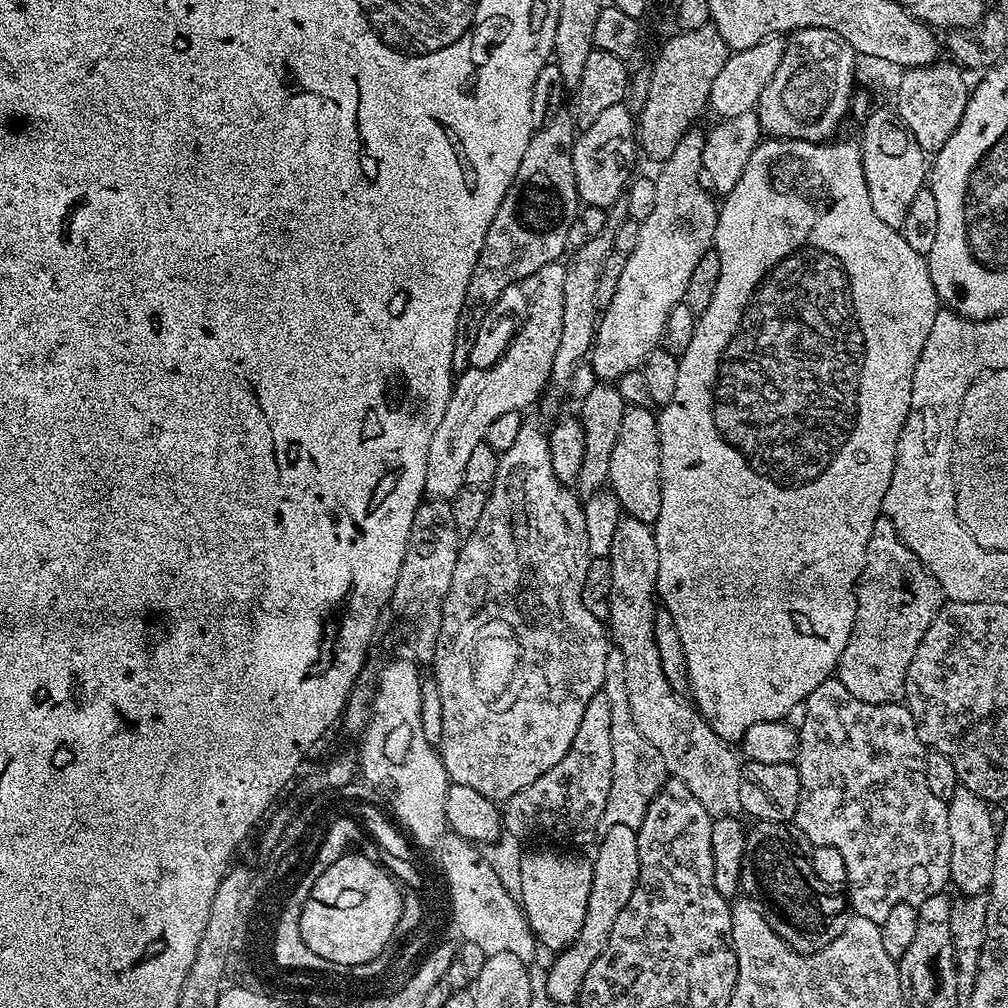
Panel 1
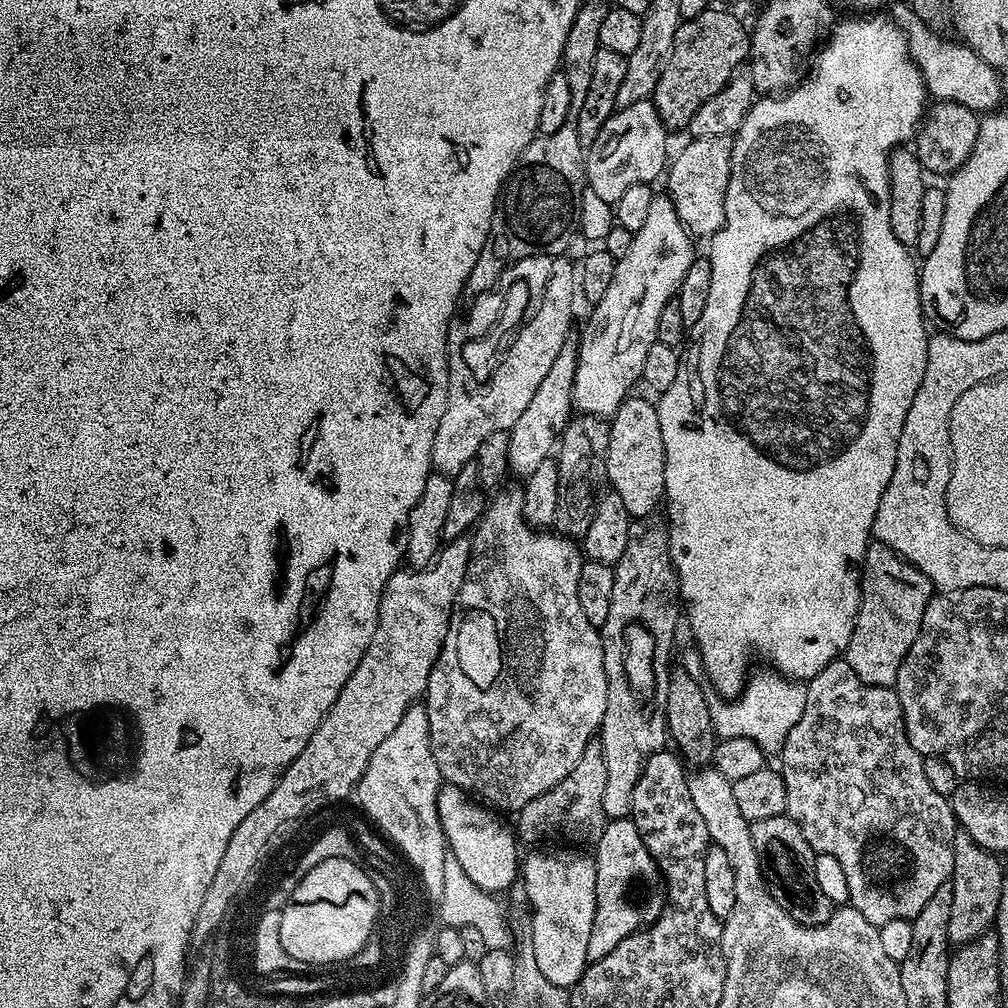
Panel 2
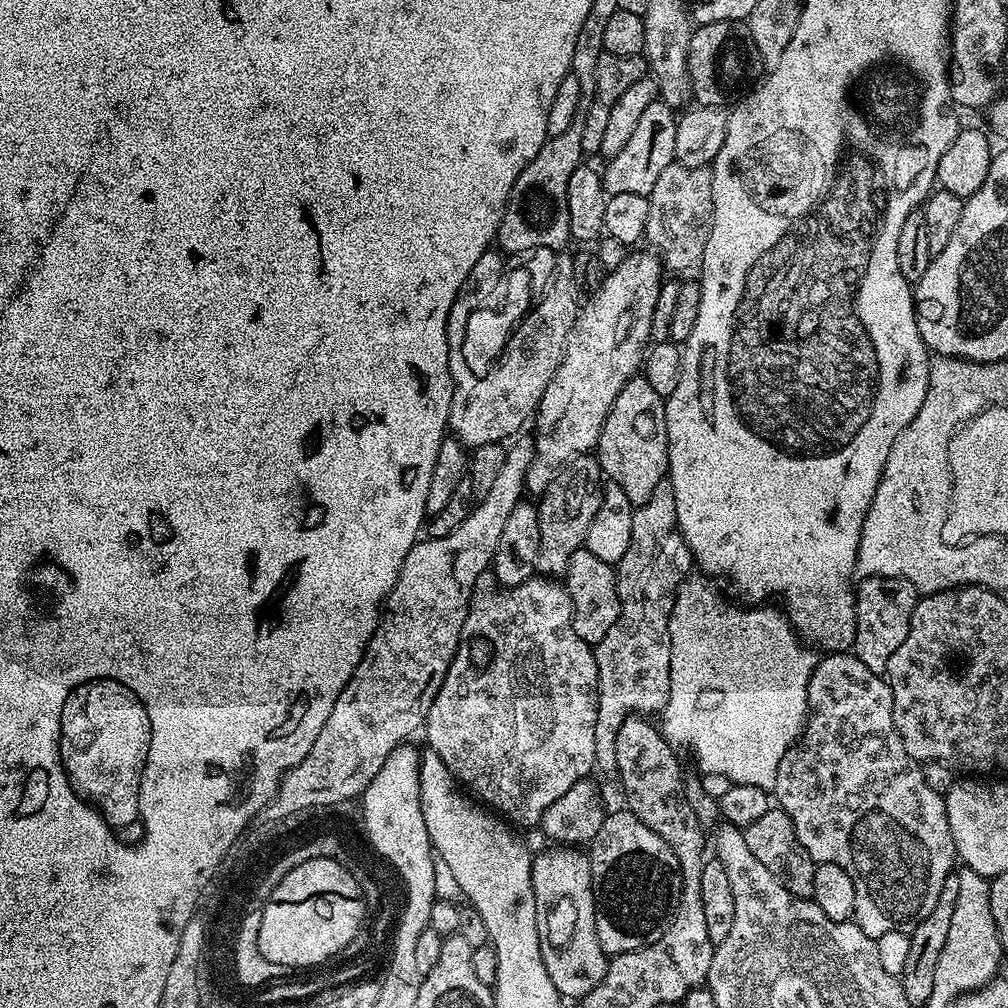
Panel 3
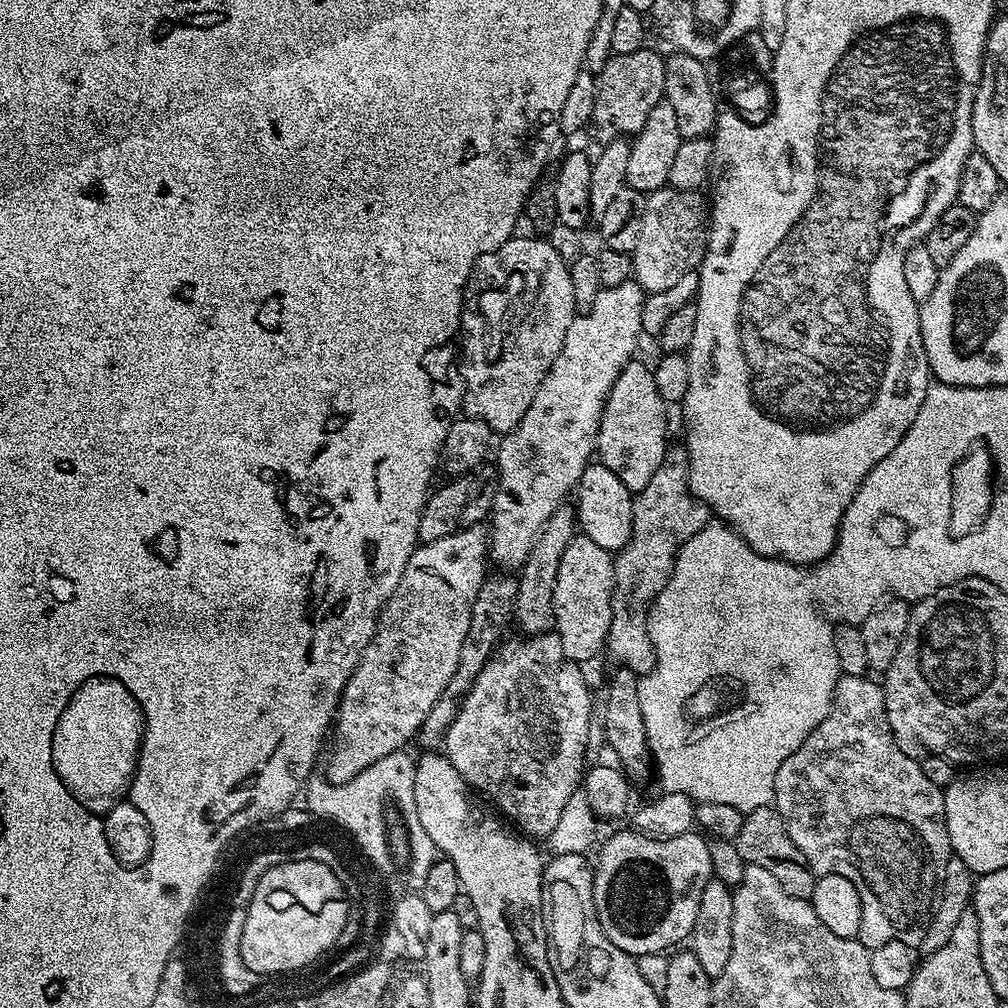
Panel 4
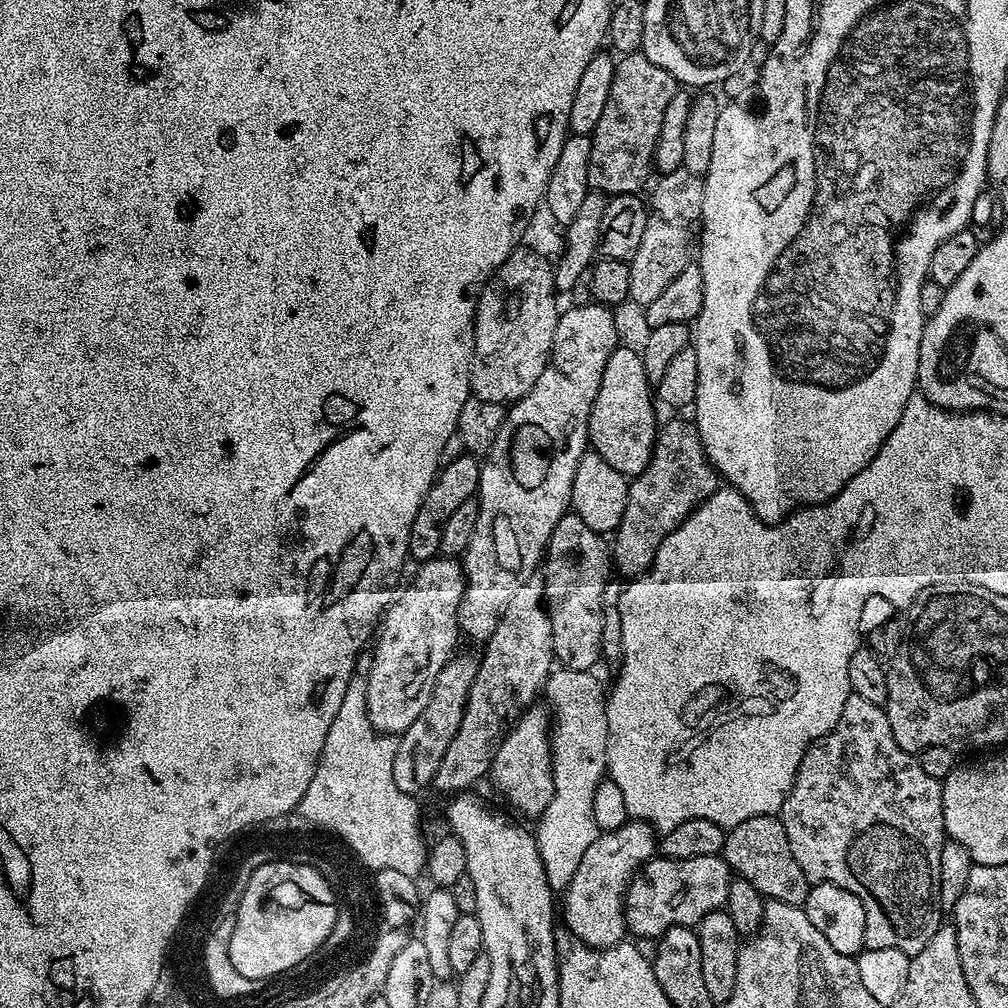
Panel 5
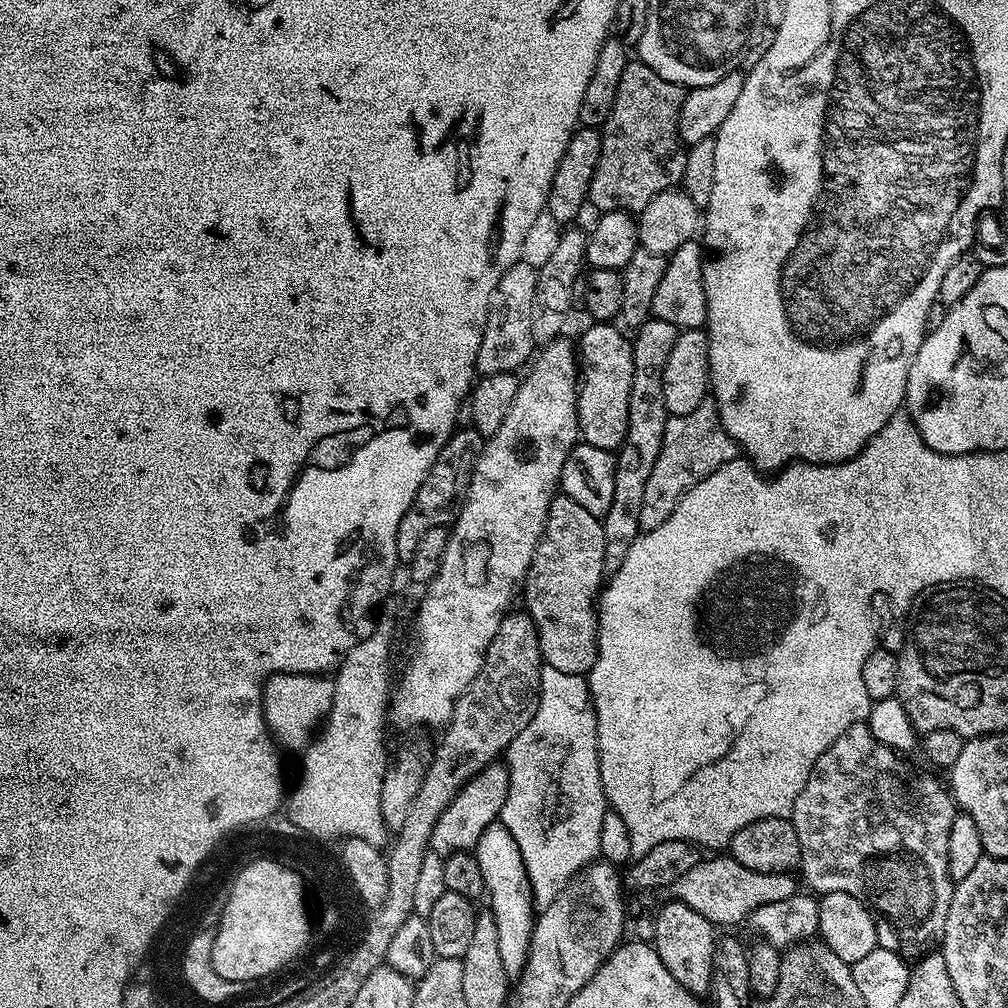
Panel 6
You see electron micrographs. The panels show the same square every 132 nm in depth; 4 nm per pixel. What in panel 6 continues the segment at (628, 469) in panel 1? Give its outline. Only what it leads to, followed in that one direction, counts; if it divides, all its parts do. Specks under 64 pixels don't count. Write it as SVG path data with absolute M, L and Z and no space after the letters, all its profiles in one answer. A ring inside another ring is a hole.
M592 322L578 340L578 391L576 393L576 409L578 410L578 426L580 440L590 446L598 446L602 450L612 452L619 449L626 438L628 429L628 407L630 406L630 382L634 382L634 354L631 339L623 336L612 322Z

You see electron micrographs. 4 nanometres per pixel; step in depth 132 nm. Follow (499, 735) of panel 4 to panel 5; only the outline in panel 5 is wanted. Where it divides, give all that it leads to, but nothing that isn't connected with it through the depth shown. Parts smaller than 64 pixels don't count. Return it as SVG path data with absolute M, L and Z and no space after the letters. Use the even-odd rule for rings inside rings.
M533 706L520 715L503 733L500 744L492 759L490 780L496 783L496 788L517 808L531 818L538 818L550 806L550 798L554 794L554 778L552 777L552 738L550 735L550 712L547 707Z

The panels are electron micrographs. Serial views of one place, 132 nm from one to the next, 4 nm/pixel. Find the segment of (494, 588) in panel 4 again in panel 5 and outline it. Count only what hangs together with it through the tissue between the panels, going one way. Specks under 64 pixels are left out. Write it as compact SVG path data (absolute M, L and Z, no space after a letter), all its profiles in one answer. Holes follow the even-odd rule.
M453 655L446 667L438 674L434 686L430 690L430 702L422 709L422 714L410 722L406 731L401 732L396 742L394 754L394 786L407 796L416 796L425 787L431 785L438 774L438 766L442 758L446 758L446 746L450 746L454 734L458 734L458 726L462 726L462 714L466 710L466 702L470 694L470 686L478 674L479 659L474 655Z

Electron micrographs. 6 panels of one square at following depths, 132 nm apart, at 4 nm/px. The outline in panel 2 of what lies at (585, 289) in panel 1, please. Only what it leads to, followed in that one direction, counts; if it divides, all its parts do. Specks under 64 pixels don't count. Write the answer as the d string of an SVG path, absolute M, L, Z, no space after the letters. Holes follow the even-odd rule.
M569 338L558 350L558 356L554 358L554 362L550 362L550 371L546 373L546 378L542 378L534 398L530 398L526 410L522 410L518 422L514 422L514 426L508 432L510 442L508 466L513 473L517 472L520 478L529 476L543 460L553 455L560 436L564 433L564 427L572 419L574 415L572 387L577 366L578 344L575 339Z

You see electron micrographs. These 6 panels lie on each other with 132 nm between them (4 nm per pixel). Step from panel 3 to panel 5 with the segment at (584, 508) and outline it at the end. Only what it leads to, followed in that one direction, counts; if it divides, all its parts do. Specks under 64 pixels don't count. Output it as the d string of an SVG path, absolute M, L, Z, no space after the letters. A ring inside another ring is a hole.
M534 574L518 586L510 602L500 611L496 629L483 645L484 656L479 657L478 674L470 686L462 726L446 746L446 758L438 766L438 774L431 787L447 794L460 794L471 784L489 775L492 759L502 739L502 733L519 720L526 709L537 703L536 695L545 691L548 673L554 667L552 627L544 606L544 577Z

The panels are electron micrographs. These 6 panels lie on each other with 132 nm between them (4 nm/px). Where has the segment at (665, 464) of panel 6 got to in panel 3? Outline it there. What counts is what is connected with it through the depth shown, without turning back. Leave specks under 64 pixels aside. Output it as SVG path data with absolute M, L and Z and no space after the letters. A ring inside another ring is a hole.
M664 479L654 486L654 494L646 503L639 505L634 511L634 530L630 530L630 546L626 554L622 554L620 563L615 565L616 585L620 599L618 622L610 626L610 631L602 642L594 646L596 665L598 666L598 722L594 726L595 767L610 774L616 772L615 739L618 728L628 716L633 714L659 713L670 694L670 610L674 606L674 598L678 586L684 577L693 571L692 551L680 533L674 502L674 486L672 481Z

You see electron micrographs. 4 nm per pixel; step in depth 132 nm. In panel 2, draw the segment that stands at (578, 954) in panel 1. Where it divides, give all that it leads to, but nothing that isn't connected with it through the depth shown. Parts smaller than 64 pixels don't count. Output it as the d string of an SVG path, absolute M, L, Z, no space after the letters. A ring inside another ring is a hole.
M631 818L609 820L602 838L594 845L596 862L596 909L594 926L590 926L590 946L586 946L589 961L601 960L630 934L647 928L664 913L666 889L660 867L654 862L638 826Z

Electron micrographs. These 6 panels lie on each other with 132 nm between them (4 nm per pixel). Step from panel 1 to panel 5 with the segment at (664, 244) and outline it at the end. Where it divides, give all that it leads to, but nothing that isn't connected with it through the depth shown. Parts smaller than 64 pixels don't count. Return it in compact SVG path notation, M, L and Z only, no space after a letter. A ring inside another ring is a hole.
M591 302L580 307L568 306L566 308L565 312L563 309L556 317L556 329L554 330L552 351L548 357L548 364L542 370L538 382L534 382L534 386L529 390L528 395L515 401L507 409L504 423L500 425L498 434L491 446L488 447L480 466L480 486L478 489L480 509L478 510L478 522L474 522L474 534L470 534L468 549L464 551L462 557L465 582L462 602L458 610L461 633L465 637L468 635L472 640L480 640L479 642L486 642L491 638L496 629L496 622L500 618L500 611L506 606L506 602L510 602L510 597L518 591L518 586L522 586L522 582L526 582L526 578L533 576L537 569L541 567L542 557L545 548L548 546L550 534L554 530L554 526L558 526L558 522L569 511L572 502L572 487L574 486L574 470L578 470L578 462L590 448L588 419L592 413L594 398L598 398L598 386L602 386L602 370L606 370L606 362L610 358L610 354L618 347L616 320L612 317L613 309L611 307Z

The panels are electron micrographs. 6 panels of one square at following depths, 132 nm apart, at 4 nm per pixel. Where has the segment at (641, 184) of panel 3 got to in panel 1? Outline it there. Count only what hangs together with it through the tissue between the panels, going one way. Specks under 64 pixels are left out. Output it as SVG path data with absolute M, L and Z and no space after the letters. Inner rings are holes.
M627 103L609 106L588 128L583 129L572 142L574 182L581 205L590 208L611 209L625 195L630 182L628 171L638 157L637 117Z

